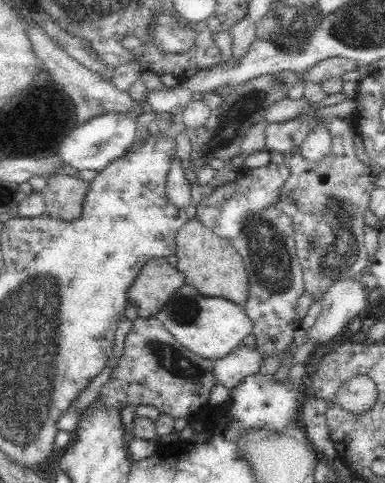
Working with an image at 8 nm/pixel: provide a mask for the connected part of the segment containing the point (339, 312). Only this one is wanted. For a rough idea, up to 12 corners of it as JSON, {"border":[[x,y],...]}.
{"border":[[357,279],[339,280],[324,295],[307,331],[318,346],[369,306]]}

